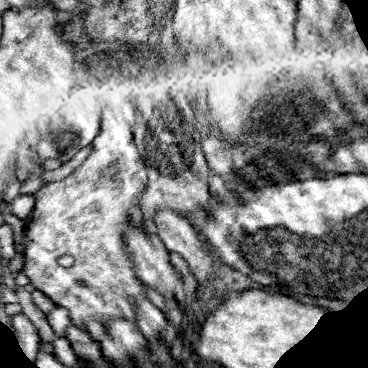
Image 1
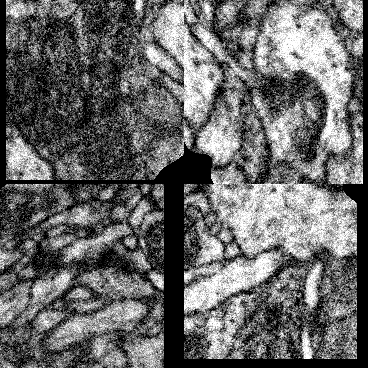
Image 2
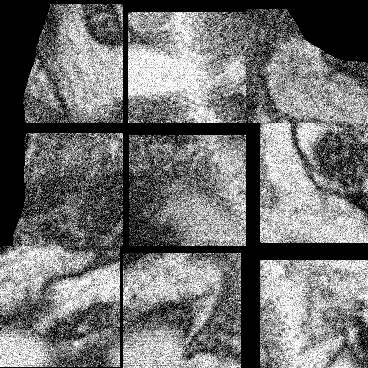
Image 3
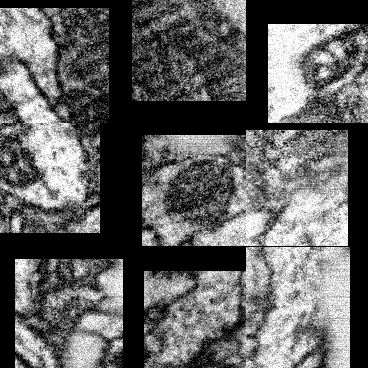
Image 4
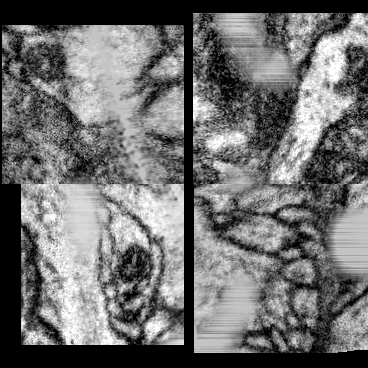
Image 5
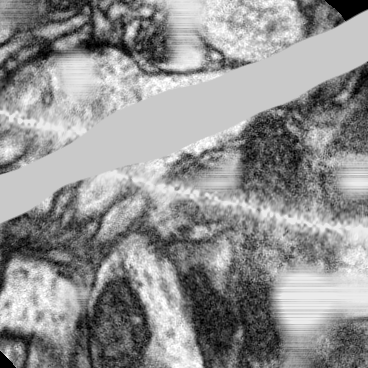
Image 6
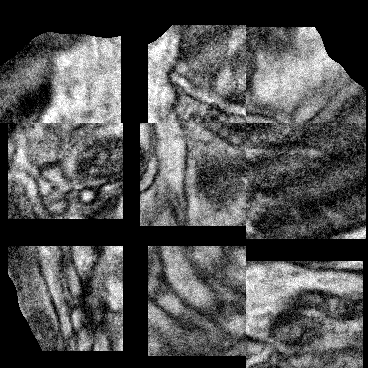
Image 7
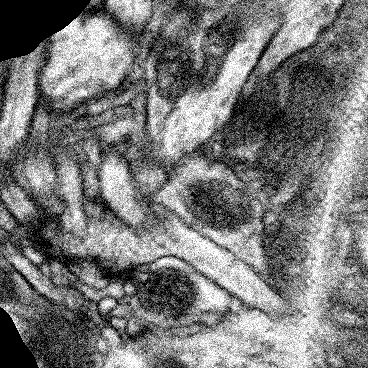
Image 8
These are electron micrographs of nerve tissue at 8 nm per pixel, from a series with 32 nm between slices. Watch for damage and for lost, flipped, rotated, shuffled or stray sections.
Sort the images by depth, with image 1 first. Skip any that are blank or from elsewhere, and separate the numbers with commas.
1, 5, 6, 3, 4, 8, 7, 2

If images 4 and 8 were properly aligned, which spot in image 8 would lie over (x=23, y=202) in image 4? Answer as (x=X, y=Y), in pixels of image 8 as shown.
(x=144, y=98)

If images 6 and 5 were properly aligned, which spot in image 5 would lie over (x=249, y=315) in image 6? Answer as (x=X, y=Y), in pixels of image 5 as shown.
(x=239, y=83)

